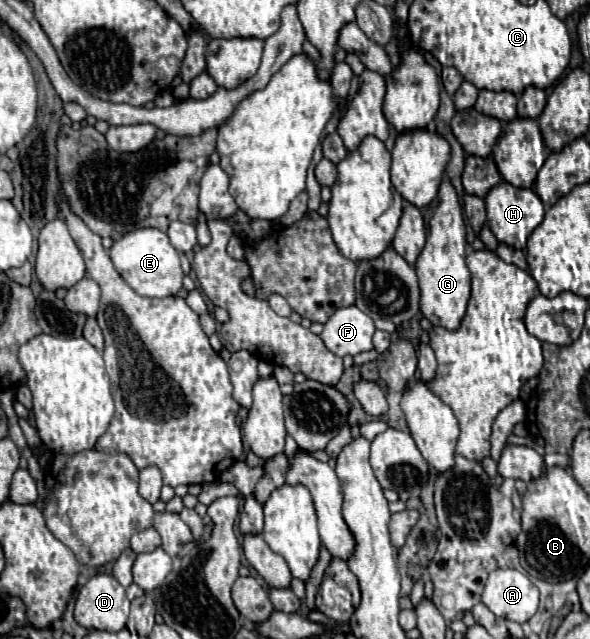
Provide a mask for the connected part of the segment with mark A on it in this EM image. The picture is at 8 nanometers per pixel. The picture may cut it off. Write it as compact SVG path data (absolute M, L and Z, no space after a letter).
M512 567L496 569L488 575L482 603L496 617L526 623L538 609L538 589L524 573Z

